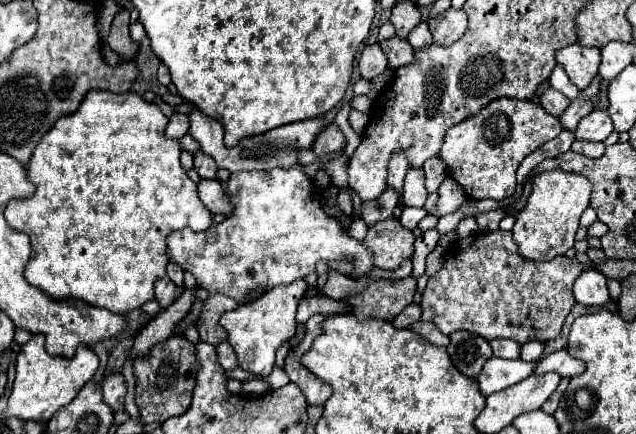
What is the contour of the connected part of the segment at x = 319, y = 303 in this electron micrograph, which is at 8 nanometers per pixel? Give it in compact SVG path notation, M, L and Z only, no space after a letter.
M310 295L304 297L298 305L298 315L296 321L298 323L306 323L312 315L334 315L340 309L348 309L346 303L338 303L330 297L322 297L322 295Z

